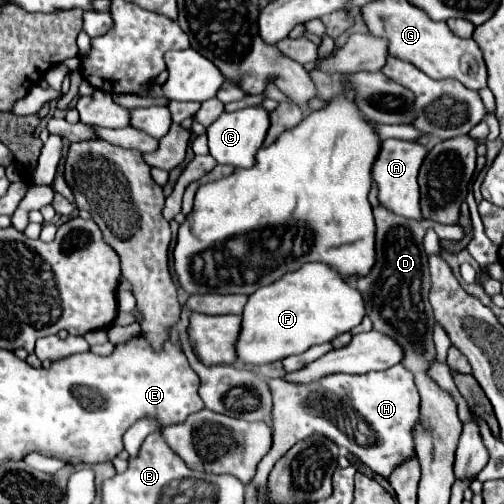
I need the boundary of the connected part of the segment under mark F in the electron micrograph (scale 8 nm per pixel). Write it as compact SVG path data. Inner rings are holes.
M308 263L286 273L278 281L260 287L248 297L242 313L242 329L236 341L236 355L242 363L264 365L290 355L304 353L312 345L328 343L332 337L360 325L364 301L342 275L324 263Z

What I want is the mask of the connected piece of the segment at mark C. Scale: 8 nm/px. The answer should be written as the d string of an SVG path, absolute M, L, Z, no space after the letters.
M248 107L234 113L222 113L210 127L208 127L208 147L210 155L220 165L232 165L234 169L246 169L254 165L254 155L262 147L262 141L266 137L270 119L268 113L262 107Z

